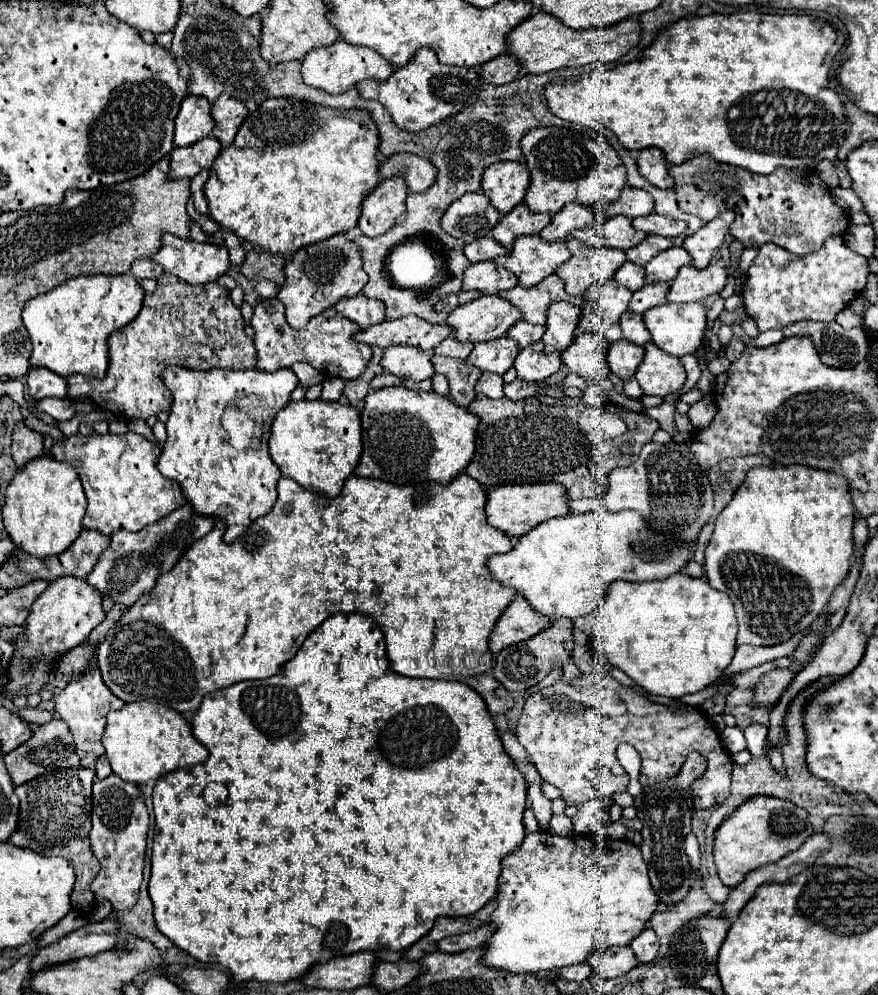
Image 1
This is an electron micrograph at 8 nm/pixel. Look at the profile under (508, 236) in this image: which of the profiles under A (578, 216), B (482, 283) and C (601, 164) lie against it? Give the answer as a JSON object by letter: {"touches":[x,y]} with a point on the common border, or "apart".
{"A":{"touches":[546,225]},"B":"apart","C":{"touches":[535,211]}}

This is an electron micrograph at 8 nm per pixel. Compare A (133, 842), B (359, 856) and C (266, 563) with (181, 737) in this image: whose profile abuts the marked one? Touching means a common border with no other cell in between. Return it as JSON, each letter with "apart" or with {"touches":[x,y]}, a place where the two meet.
{"A":{"touches":[124,780]},"B":{"touches":[194,764]},"C":{"touches":[157,703]}}

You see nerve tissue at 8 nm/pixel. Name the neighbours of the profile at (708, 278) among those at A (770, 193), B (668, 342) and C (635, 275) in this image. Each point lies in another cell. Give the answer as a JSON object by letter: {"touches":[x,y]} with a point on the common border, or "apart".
{"A":"apart","B":{"touches":[684,302]},"C":"apart"}

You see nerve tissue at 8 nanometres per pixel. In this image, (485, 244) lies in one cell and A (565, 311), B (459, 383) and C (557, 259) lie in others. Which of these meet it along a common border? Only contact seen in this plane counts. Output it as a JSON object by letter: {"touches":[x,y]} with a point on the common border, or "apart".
{"A":"apart","B":"apart","C":{"touches":[501,255]}}

